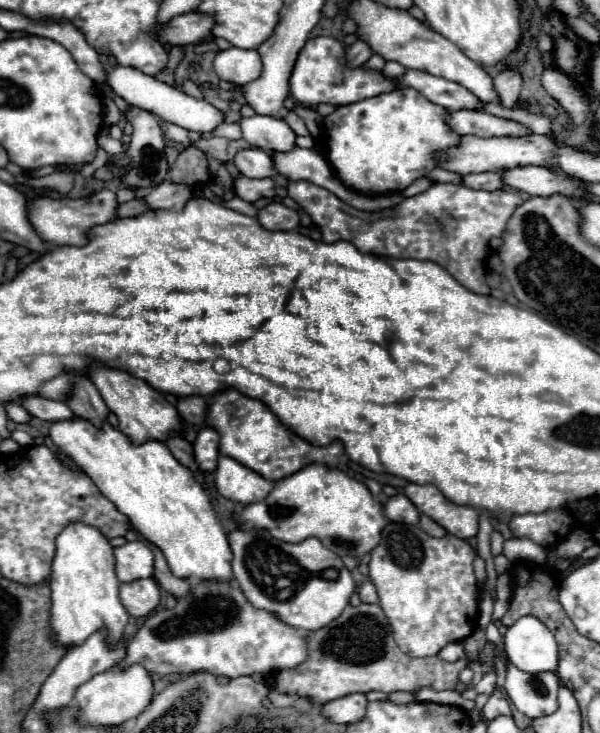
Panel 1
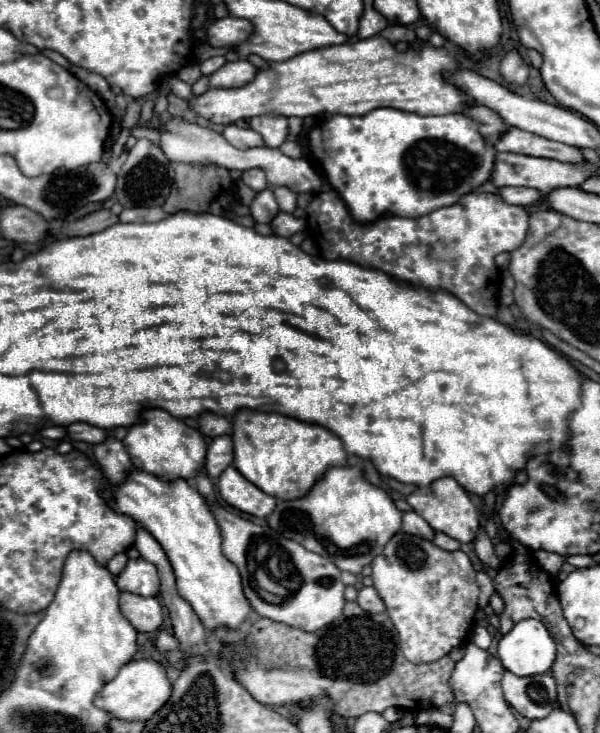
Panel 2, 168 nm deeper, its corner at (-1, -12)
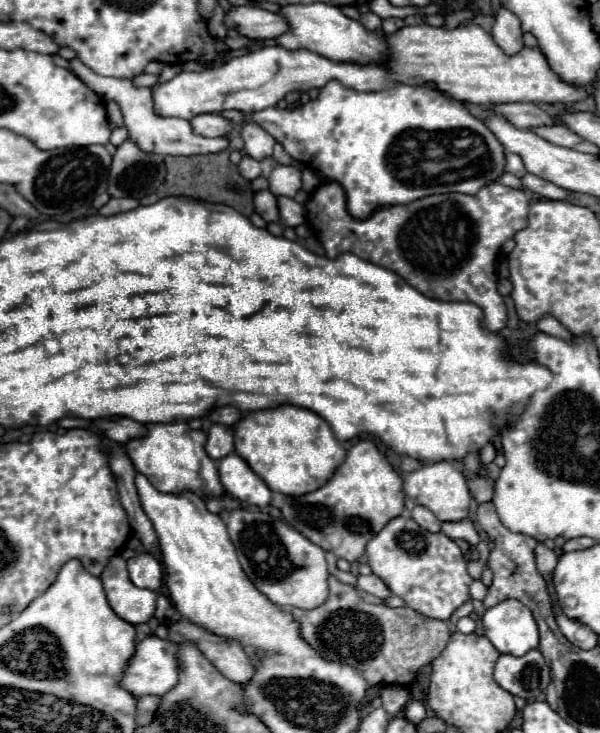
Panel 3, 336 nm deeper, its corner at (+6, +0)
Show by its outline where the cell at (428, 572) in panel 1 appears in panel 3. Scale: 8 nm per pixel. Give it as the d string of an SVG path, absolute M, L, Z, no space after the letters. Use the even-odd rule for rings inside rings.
M408 514L392 518L368 542L366 556L372 572L386 582L390 592L422 616L448 620L458 606L470 600L468 584L472 584L472 578L466 572L466 560L456 542L442 532L432 534L420 528Z

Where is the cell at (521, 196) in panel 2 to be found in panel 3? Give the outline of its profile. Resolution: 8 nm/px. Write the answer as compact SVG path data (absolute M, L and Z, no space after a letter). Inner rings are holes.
M526 174L522 178L524 186L530 190L530 192L536 192L540 194L542 198L548 198L548 200L566 200L568 198L568 190L544 180L544 178L538 178L534 174Z

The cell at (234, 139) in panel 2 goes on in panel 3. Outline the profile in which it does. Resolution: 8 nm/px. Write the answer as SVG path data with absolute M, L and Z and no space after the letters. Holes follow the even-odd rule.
M200 114L190 120L194 134L206 136L206 138L216 138L216 136L226 136L228 132L234 130L234 124L224 120L220 114Z

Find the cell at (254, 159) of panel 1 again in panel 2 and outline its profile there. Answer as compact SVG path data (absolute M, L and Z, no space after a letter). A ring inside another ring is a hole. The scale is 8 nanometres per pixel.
M251 168L251 170L243 172L241 180L243 180L249 188L253 188L255 192L261 192L261 190L265 190L265 188L269 186L269 184L267 184L267 178L265 178L265 172L263 172L261 168Z

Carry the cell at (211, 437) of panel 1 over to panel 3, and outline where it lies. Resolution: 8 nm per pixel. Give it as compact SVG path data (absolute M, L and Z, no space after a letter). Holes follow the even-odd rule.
M214 424L208 432L208 442L206 442L206 452L210 458L220 460L234 452L234 430L230 426Z

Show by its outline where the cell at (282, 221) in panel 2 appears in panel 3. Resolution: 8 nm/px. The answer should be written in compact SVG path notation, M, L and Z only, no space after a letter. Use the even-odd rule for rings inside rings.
M278 196L278 208L280 208L280 222L282 226L300 226L306 220L306 208L304 204L298 204L294 198Z

